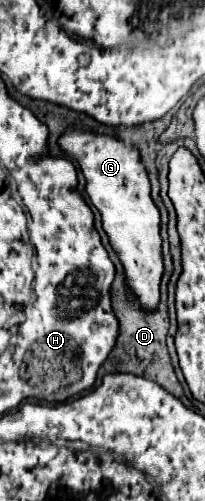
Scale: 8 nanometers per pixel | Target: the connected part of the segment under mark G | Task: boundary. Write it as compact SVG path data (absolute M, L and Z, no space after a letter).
M68 126L62 132L58 146L82 168L86 178L84 190L102 216L102 228L124 266L130 294L140 302L144 312L154 312L160 304L160 280L164 274L160 210L150 196L150 178L138 148L128 148L126 142L114 136L96 134L76 126Z

